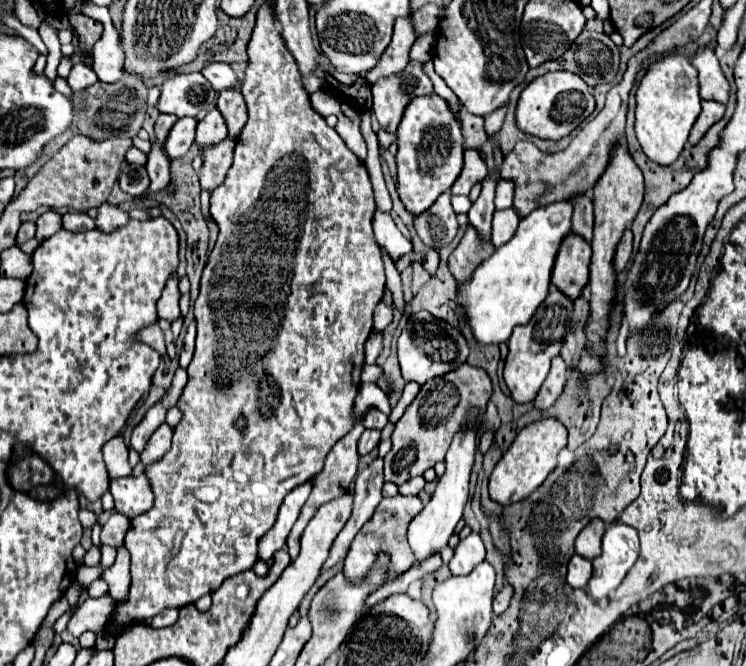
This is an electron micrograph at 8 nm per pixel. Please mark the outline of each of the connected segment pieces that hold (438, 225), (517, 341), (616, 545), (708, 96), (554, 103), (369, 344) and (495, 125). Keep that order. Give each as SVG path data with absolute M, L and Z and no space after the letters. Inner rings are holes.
M444 192L438 196L436 204L428 208L428 212L414 216L416 232L428 248L442 248L450 244L456 236L458 222L456 222L456 212L450 204L450 198L452 194Z
M552 284L546 300L540 304L540 308L532 316L532 320L524 326L514 328L514 332L508 340L510 352L508 352L506 366L504 366L504 380L510 388L510 396L514 402L524 404L524 402L534 400L536 392L540 390L540 386L542 386L542 382L550 370L552 358L560 354L564 338L574 330L572 314L574 314L574 302L568 296L564 296L564 292L560 292Z
M612 522L602 538L602 554L592 560L594 574L588 582L588 594L594 600L608 598L624 580L640 554L640 538L636 528Z
M700 48L692 56L692 66L698 70L698 84L700 84L700 96L704 100L716 100L726 104L730 86L720 70L718 58L712 48Z
M548 72L532 80L520 94L516 106L516 126L524 134L532 134L546 140L562 140L576 130L594 112L594 96L590 86L572 72Z
M372 332L370 338L364 344L366 352L366 364L376 364L380 352L382 352L382 332Z
M504 104L504 108L500 108L500 110L496 110L494 114L488 114L486 116L486 134L490 136L490 134L496 134L500 128L502 128L502 124L504 124L504 116L508 114L508 104Z

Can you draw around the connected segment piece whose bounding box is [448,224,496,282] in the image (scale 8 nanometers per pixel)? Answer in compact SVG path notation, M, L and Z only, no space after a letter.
M468 224L460 244L454 248L454 252L448 258L448 270L458 282L462 282L472 274L472 268L476 268L476 264L480 264L488 256L492 256L494 250L496 246L492 244L492 238L482 238L476 232L476 228Z

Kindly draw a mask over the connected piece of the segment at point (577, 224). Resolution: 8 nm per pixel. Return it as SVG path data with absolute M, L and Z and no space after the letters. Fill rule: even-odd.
M576 194L570 198L574 206L572 214L572 230L580 236L584 236L588 242L592 240L592 224L594 224L594 214L592 214L592 200L586 194Z

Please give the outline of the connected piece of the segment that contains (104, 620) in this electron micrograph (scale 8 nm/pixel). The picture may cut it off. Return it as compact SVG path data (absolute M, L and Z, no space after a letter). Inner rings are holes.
M110 596L102 598L86 598L76 606L74 616L68 622L68 632L72 636L80 636L86 630L100 632L108 624L114 610L114 600Z

